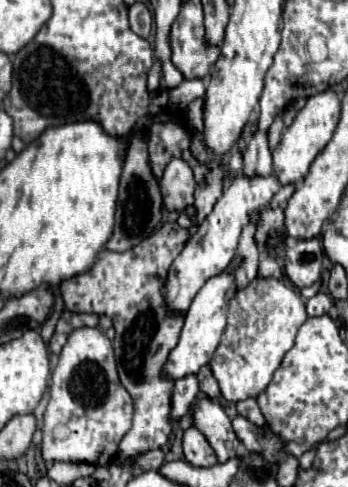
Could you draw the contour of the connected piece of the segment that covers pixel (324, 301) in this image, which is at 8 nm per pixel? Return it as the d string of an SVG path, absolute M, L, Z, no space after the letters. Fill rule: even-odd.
M318 292L316 296L312 296L308 302L306 302L306 310L308 310L308 316L324 316L328 314L332 306L332 300L328 294L324 292Z

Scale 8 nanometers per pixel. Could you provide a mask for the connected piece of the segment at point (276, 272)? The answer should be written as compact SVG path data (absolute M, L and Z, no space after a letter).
M260 256L258 276L272 276L272 278L282 280L282 268L280 268L280 264L272 256Z

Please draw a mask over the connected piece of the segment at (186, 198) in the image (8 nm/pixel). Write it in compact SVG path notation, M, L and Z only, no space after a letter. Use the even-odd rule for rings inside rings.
M172 158L160 178L160 190L168 210L182 212L186 206L194 204L196 180L192 168L182 158Z

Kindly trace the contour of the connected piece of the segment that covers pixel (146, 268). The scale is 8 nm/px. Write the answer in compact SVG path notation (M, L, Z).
M166 222L150 238L124 254L102 250L96 264L66 282L60 284L60 292L66 302L66 310L72 312L96 312L106 314L114 322L116 336L112 340L118 374L122 386L134 400L134 424L120 442L118 460L138 456L154 448L162 448L172 432L172 390L174 382L162 374L168 354L178 344L180 330L184 326L184 314L170 312L164 300L162 288L166 284L168 268L190 240L186 228L178 222Z

